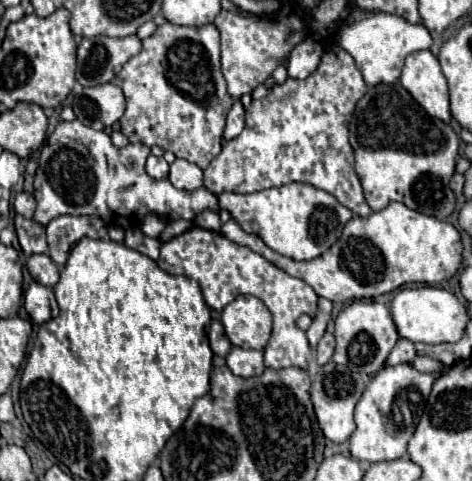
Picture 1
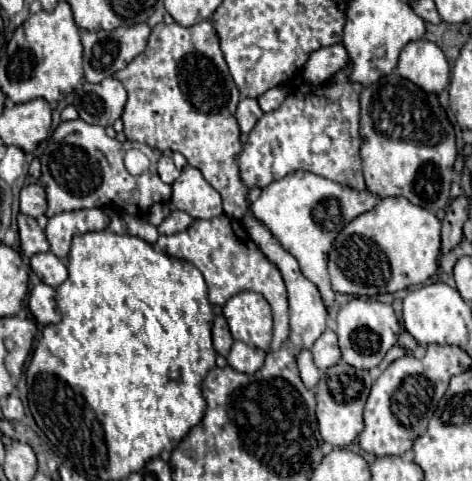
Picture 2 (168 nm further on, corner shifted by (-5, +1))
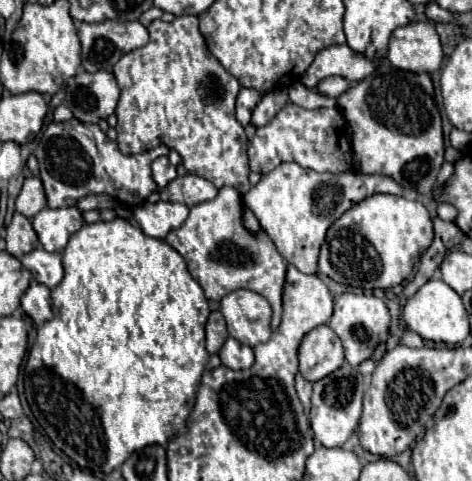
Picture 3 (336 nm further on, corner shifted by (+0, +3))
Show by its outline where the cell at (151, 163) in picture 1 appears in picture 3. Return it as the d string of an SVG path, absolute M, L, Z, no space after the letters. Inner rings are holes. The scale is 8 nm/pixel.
M158 157L154 163L152 163L152 177L156 181L156 185L160 189L164 189L174 177L176 177L176 167L170 165L168 157Z

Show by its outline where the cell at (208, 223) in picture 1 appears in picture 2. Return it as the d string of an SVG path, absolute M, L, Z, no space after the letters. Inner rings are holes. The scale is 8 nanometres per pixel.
M187 165L171 187L171 209L187 211L195 219L211 219L223 213L221 195L205 181L201 171L195 167Z

